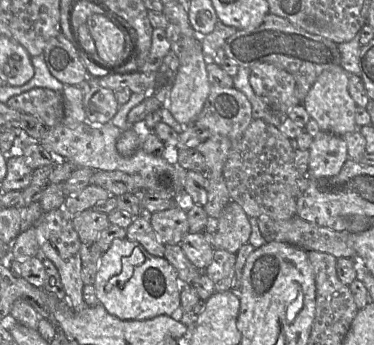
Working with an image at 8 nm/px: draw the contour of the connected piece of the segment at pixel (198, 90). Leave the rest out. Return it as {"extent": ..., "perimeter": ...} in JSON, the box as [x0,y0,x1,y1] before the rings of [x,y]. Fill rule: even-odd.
{"extent":[169,36,211,125],"perimeter":[[[181,36],[172,44],[172,50],[178,56],[179,68],[175,82],[169,93],[170,112],[174,119],[182,125],[193,125],[208,98],[211,84],[208,80],[202,44],[194,36]]]}

